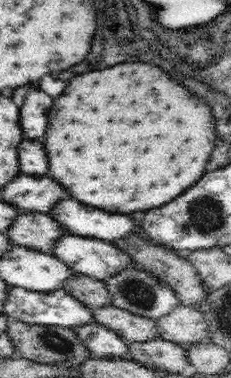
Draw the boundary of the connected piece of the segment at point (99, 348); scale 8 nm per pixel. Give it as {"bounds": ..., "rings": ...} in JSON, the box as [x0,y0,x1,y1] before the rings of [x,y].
{"bounds":[74,321,127,357],"rings":[[[94,321],[87,325],[79,325],[74,330],[89,353],[93,353],[95,357],[115,357],[115,355],[125,357],[127,355],[127,341],[121,339],[115,331],[107,326]]]}

